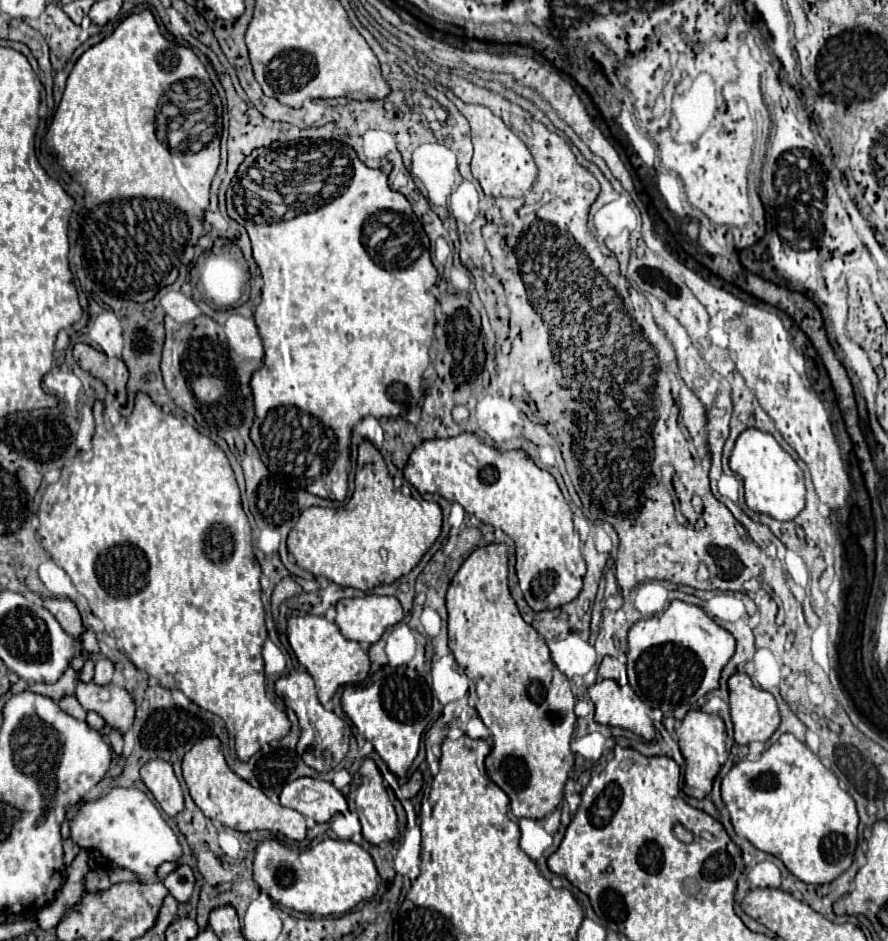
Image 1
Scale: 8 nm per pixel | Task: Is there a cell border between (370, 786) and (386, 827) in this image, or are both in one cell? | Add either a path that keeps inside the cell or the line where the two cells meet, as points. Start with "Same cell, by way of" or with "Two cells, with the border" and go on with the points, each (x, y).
Same cell, by way of (381, 805)

